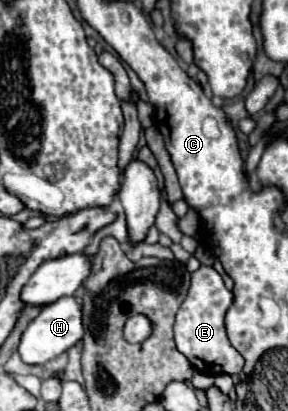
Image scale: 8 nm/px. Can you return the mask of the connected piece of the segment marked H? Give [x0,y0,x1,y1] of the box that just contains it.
[19,296,83,364]

